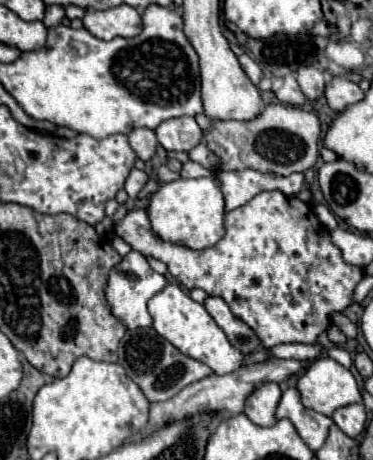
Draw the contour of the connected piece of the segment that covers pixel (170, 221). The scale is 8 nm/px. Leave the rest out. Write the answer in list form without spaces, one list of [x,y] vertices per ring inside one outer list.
[[[216,176],[186,180],[178,178],[170,184],[162,184],[158,192],[150,196],[148,206],[152,230],[168,242],[186,244],[192,250],[214,246],[224,236],[224,196]]]

